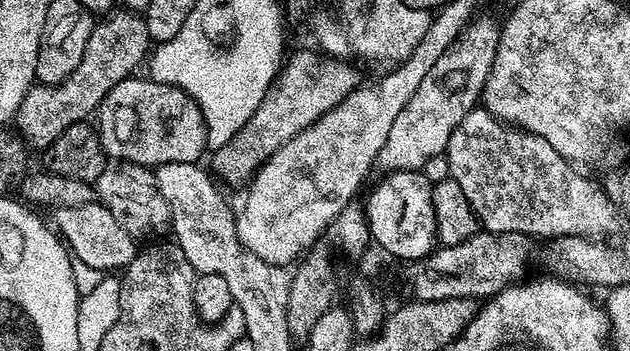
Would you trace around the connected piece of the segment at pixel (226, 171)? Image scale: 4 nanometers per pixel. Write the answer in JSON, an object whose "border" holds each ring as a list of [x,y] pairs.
{"border":[[[300,51],[292,57],[290,55],[250,121],[246,121],[246,125],[242,125],[242,129],[238,129],[238,133],[226,141],[226,145],[211,152],[211,170],[217,180],[225,179],[228,183],[236,183],[239,179],[251,180],[260,166],[278,148],[286,145],[286,141],[302,133],[302,129],[312,123],[317,123],[327,111],[335,109],[351,91],[361,86],[362,79],[352,68],[351,62],[313,51]]]}

